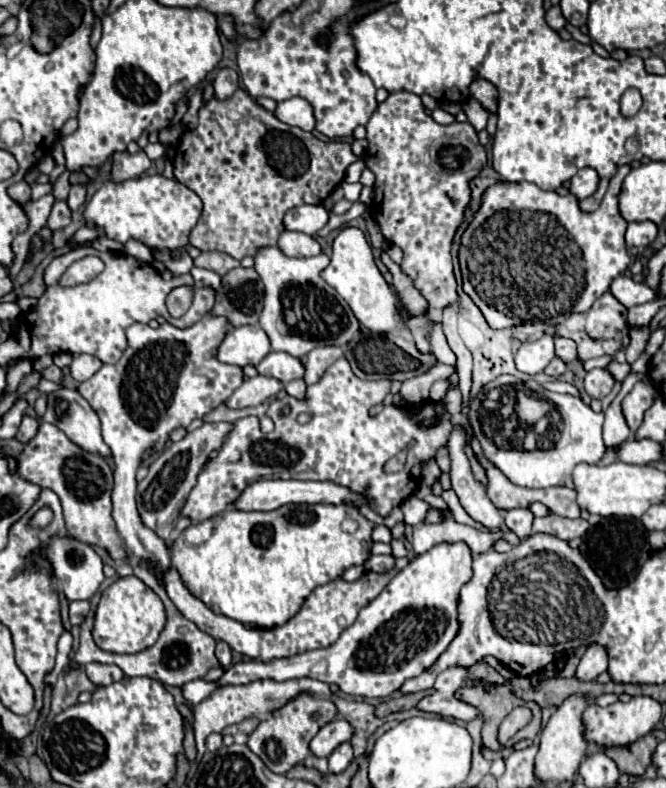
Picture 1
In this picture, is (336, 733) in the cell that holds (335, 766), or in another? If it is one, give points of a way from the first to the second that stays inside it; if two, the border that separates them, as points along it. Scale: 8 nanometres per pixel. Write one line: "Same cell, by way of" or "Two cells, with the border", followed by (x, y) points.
Two cells, with the border (328, 757), (330, 757), (330, 754), (332, 754), (332, 752), (338, 746), (340, 746), (340, 744), (350, 741)

